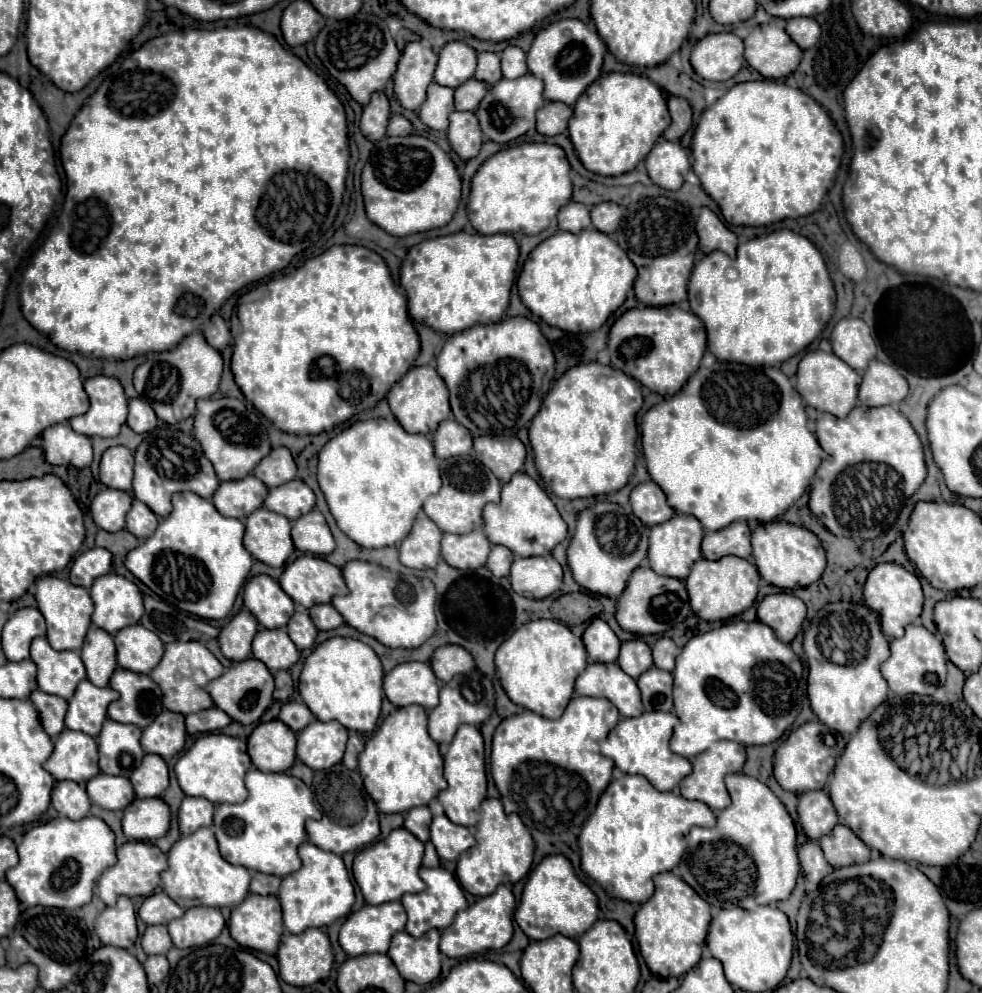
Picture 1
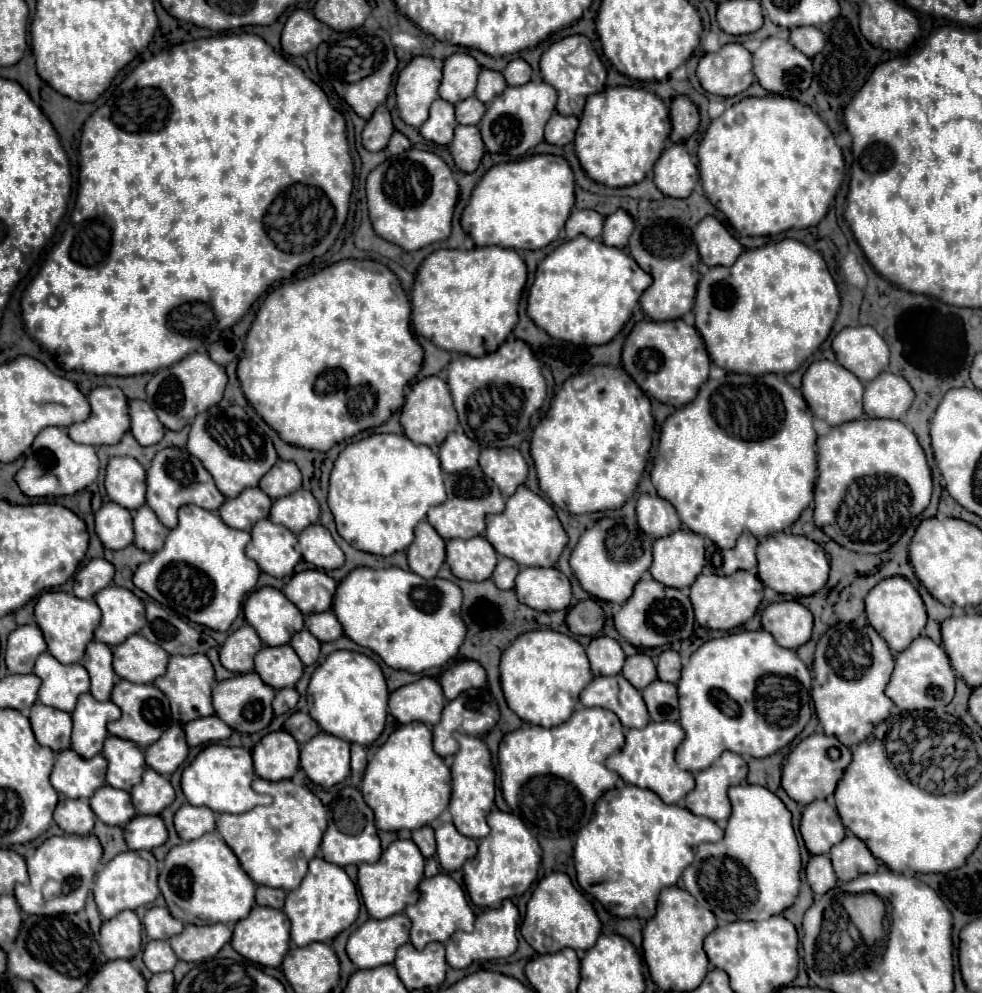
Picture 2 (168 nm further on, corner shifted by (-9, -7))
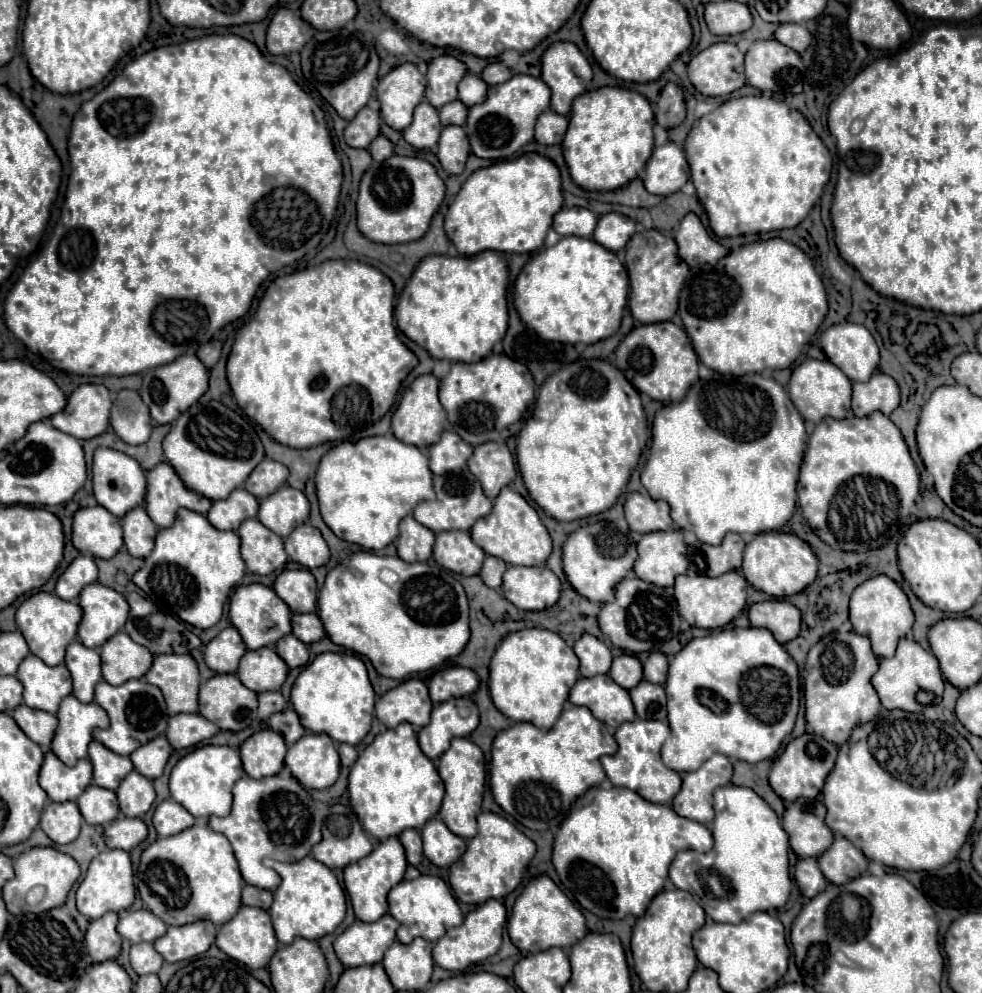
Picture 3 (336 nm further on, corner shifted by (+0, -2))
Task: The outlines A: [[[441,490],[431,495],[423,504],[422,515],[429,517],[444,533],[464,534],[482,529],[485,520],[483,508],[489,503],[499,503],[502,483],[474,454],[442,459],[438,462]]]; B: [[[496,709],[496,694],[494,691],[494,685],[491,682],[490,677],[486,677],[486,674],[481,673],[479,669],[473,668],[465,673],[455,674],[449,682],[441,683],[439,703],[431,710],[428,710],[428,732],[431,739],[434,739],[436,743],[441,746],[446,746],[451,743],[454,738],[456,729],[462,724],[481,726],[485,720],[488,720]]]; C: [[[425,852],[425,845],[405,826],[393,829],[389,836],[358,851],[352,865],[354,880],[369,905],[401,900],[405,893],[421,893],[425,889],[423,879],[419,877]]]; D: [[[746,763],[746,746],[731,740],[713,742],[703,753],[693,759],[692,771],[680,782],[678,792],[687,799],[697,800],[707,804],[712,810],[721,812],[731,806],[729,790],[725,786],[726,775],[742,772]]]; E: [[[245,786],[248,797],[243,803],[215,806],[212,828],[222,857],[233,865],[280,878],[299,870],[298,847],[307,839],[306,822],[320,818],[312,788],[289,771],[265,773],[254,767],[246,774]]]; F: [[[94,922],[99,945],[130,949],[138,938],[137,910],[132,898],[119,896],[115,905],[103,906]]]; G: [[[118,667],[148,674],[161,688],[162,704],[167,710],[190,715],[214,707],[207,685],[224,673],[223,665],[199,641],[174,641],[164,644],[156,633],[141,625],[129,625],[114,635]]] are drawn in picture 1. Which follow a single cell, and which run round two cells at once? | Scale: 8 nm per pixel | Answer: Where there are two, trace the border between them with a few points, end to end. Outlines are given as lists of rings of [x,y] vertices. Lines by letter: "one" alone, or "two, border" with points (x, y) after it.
A: one
B: one
C: one
D: one
E: one
F: one
G: two, border (164, 644), (162, 656), (147, 673)

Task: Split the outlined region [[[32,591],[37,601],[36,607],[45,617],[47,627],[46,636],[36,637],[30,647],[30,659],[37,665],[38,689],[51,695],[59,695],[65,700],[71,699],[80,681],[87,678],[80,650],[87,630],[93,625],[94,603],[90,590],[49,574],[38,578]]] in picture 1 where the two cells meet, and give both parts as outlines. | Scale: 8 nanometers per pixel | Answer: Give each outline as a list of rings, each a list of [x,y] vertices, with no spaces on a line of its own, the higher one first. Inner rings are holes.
[[[49,574],[38,578],[32,591],[37,601],[37,608],[43,614],[46,621],[47,634],[51,647],[58,651],[78,651],[83,648],[83,642],[87,636],[87,630],[92,626],[94,603],[91,599],[90,590],[79,585],[73,585],[71,581],[60,579]]]
[[[46,636],[31,642],[30,659],[37,665],[38,689],[65,700],[71,699],[80,681],[87,678],[80,652],[53,649]]]

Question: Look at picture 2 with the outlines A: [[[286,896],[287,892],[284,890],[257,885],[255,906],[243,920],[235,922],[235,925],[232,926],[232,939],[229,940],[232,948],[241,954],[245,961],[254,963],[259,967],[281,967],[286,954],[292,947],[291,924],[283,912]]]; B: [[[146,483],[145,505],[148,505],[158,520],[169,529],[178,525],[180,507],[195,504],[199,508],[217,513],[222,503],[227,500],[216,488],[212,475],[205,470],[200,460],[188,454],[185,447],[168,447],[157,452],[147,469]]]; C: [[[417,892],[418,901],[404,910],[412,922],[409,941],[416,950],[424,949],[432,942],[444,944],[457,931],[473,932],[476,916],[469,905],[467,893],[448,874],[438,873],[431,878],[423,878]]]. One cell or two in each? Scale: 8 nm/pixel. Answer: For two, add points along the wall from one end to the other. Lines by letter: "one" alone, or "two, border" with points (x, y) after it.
A: two, border (255, 905), (258, 904), (282, 910)
B: one
C: one

